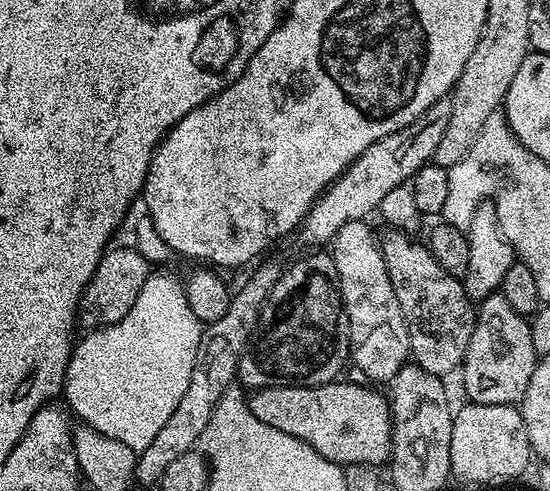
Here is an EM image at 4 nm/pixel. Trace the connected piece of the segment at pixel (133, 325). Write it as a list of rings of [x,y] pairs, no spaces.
[[[151,274],[147,278],[147,282],[143,282],[143,290],[139,290],[139,298],[135,298],[135,302],[123,314],[123,318],[119,318],[119,322],[107,324],[104,328],[94,328],[86,331],[84,333],[85,337],[74,343],[73,351],[69,354],[69,365],[65,371],[63,400],[66,400],[82,416],[80,419],[86,425],[102,432],[109,438],[115,438],[119,442],[126,443],[127,446],[133,448],[139,454],[145,449],[147,442],[151,442],[151,438],[155,438],[155,434],[159,434],[163,422],[167,422],[167,418],[171,418],[175,406],[179,406],[179,398],[183,398],[183,390],[187,390],[187,382],[191,382],[191,366],[195,366],[195,350],[199,350],[199,338],[202,331],[201,320],[195,318],[195,314],[191,314],[191,306],[187,306],[184,283],[180,279],[177,281],[173,276]]]

